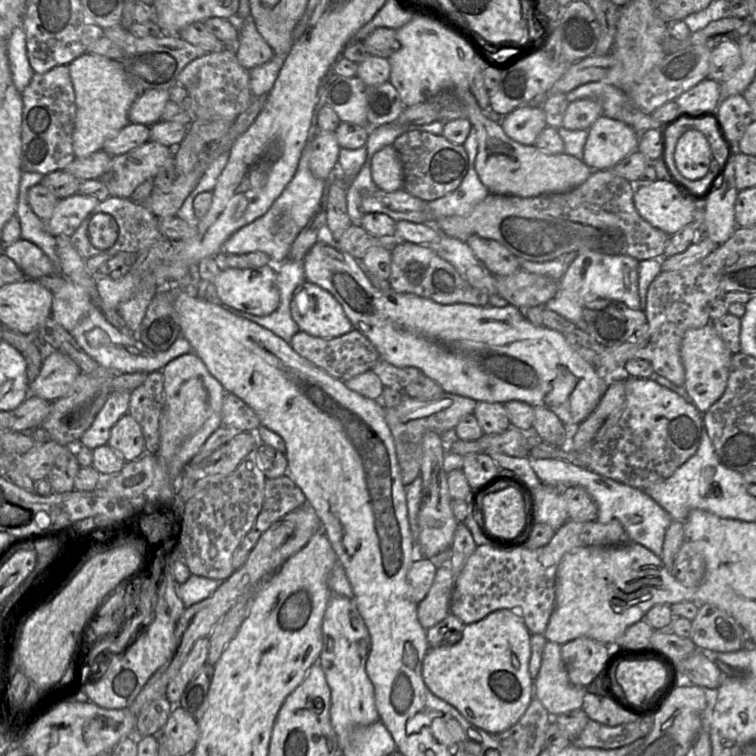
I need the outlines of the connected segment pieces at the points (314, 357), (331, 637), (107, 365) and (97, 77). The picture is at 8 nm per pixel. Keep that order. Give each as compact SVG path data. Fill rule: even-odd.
M356 329L332 339L314 337L306 332L299 331L292 337L289 345L298 355L341 381L349 380L365 371L371 370L379 358L375 346Z
M331 595L323 617L322 634L319 661L331 690L330 719L338 738L339 750L342 751L354 727L380 721L374 687L366 673L366 661L371 648L370 635L354 598Z
M91 303L89 312L69 333L83 352L112 374L130 374L135 372L148 374L161 371L175 358L193 353L189 341L182 334L177 337L176 341L167 350L161 352L152 351L136 337L126 336L114 328L94 303Z
M85 53L75 59L69 69L76 103L73 152L76 159L80 159L103 150L107 140L130 124L128 112L140 94L129 81L120 60Z

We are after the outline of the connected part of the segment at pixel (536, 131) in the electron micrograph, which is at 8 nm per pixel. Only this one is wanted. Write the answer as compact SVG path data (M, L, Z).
M523 105L501 118L505 134L523 145L534 145L547 122L541 105Z

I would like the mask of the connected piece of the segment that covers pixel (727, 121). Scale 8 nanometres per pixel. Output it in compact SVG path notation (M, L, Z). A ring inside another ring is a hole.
M736 94L723 99L716 110L730 147L736 149L745 130L753 122L751 107L743 94Z

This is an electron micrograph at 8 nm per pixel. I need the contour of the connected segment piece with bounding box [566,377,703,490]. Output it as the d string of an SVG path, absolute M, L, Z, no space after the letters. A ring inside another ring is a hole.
M625 378L626 401L616 416L610 416L597 436L581 450L571 450L568 462L585 467L616 482L644 490L669 478L692 457L700 444L703 414L694 403L659 385L653 378Z

